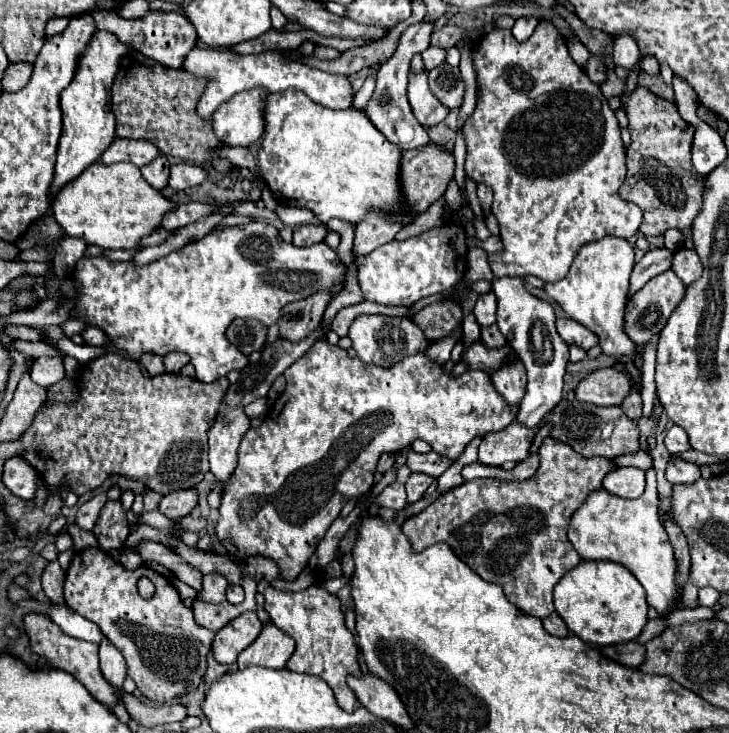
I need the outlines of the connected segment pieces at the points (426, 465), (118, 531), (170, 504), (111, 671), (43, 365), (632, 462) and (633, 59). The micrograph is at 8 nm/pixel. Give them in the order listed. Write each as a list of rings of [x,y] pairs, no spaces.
[[[411,450],[407,454],[407,466],[413,466],[413,472],[423,472],[431,478],[439,478],[451,466],[451,460],[445,456],[439,456],[437,452],[420,454]]]
[[[109,500],[103,506],[93,532],[99,538],[101,550],[105,550],[105,552],[125,546],[125,538],[129,536],[131,526],[125,518],[125,508],[123,508],[121,500]]]
[[[197,488],[193,490],[175,490],[173,494],[165,494],[157,506],[161,514],[165,514],[171,520],[187,516],[199,502]]]
[[[103,638],[99,644],[99,664],[105,680],[115,688],[115,692],[125,694],[121,688],[125,680],[125,658],[107,638]]]
[[[37,358],[31,368],[31,380],[43,388],[49,388],[51,384],[65,378],[65,370],[61,364],[61,358]]]
[[[640,450],[635,454],[626,454],[612,460],[617,467],[638,467],[645,472],[652,466],[652,458],[649,453]]]
[[[619,36],[615,38],[615,48],[613,48],[613,60],[617,66],[623,66],[627,72],[633,72],[635,66],[641,60],[639,48],[633,38],[629,36]]]

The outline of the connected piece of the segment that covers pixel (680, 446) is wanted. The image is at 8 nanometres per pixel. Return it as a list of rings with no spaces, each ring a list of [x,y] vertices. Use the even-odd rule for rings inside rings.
[[[673,426],[673,428],[667,432],[667,436],[665,436],[665,446],[667,446],[667,450],[669,450],[671,454],[685,452],[685,450],[691,448],[691,446],[689,446],[689,440],[687,440],[687,434],[685,434],[685,430],[683,430],[681,426]]]

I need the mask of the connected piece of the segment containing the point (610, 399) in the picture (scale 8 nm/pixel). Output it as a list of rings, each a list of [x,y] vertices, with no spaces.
[[[603,368],[585,376],[577,388],[575,398],[595,406],[617,406],[629,392],[629,376],[611,368]]]

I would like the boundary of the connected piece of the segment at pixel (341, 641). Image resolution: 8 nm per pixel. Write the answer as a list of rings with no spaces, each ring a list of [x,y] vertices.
[[[265,578],[257,582],[257,592],[265,596],[265,610],[269,612],[271,622],[279,630],[289,634],[297,644],[295,654],[287,662],[287,668],[293,672],[305,672],[323,678],[335,692],[337,704],[345,712],[353,712],[357,706],[357,698],[345,684],[345,678],[349,674],[359,676],[361,670],[357,662],[357,644],[353,634],[345,626],[345,614],[341,610],[339,598],[335,594],[329,594],[321,584],[311,584],[301,592],[283,592],[273,588],[271,582]]]

